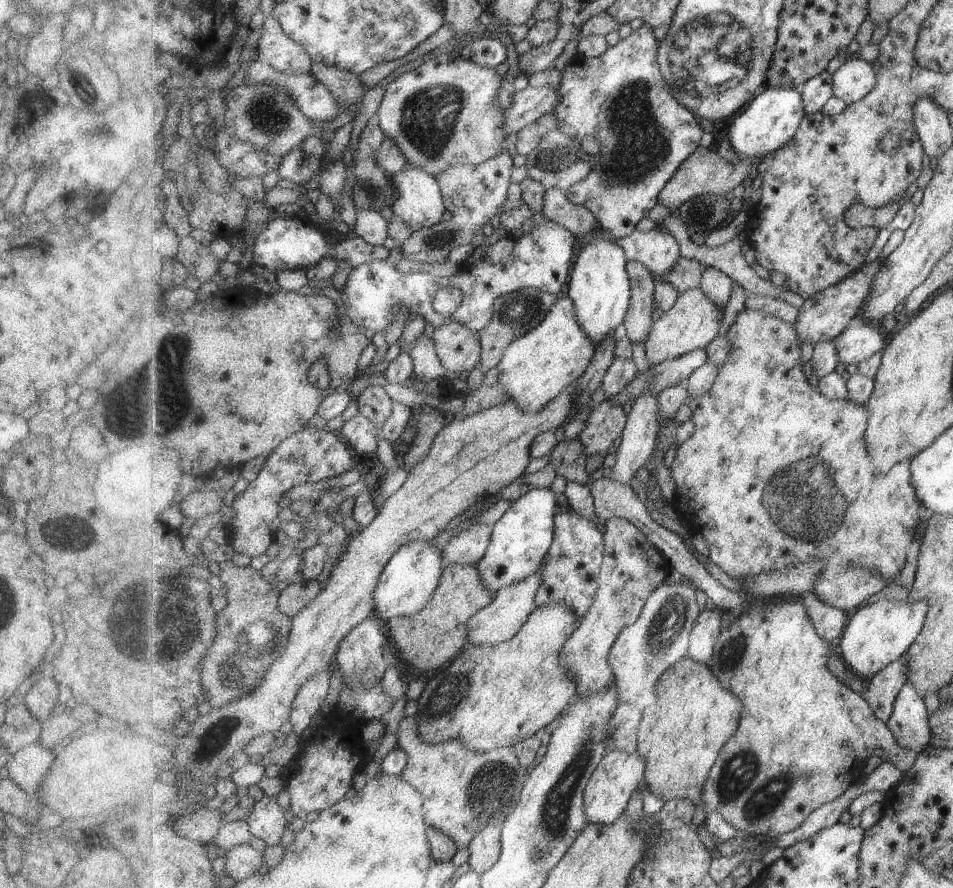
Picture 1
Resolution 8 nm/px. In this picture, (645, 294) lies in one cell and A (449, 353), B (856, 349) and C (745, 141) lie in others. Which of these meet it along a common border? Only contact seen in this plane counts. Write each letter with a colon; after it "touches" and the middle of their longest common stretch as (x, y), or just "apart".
A: apart
B: apart
C: apart

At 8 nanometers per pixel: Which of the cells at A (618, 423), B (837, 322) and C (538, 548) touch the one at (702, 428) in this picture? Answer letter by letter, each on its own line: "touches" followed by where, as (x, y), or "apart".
A: apart
B: touches (797, 335)
C: apart

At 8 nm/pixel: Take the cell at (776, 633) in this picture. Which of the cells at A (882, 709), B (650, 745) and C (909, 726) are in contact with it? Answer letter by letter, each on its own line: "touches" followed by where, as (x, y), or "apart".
A: touches (873, 709)
B: touches (737, 727)
C: touches (892, 732)

